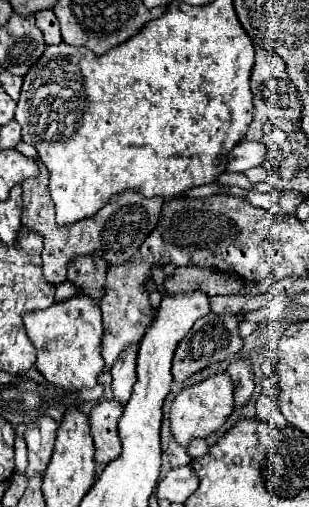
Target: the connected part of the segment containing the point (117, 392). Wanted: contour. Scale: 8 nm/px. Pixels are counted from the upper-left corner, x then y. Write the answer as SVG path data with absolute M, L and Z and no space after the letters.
M130 344L128 348L124 348L122 354L118 356L116 364L110 370L110 374L114 378L114 382L112 382L114 398L120 404L126 404L130 400L130 390L136 382L136 352L138 352L138 344Z

